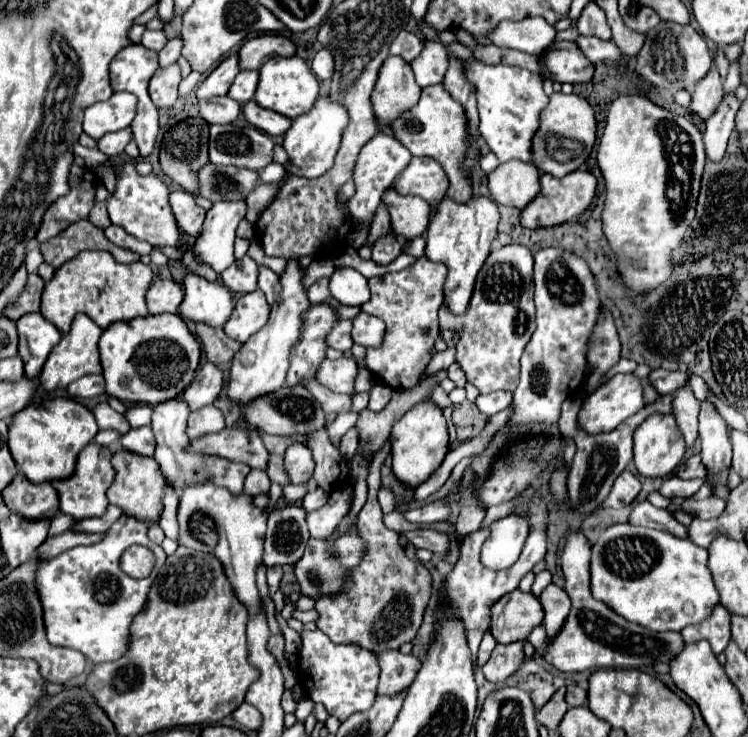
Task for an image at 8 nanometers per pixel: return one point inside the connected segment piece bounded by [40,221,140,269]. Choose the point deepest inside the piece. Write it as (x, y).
(65, 246)

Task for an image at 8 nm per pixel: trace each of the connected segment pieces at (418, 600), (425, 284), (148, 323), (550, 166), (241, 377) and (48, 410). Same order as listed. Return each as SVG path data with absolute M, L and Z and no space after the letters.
M382 447L372 459L368 475L368 501L362 507L356 523L364 541L368 541L364 561L360 569L350 573L350 581L344 585L344 595L338 593L332 597L322 597L314 605L320 615L316 625L332 641L358 643L372 653L378 653L378 649L398 649L402 643L412 641L432 593L432 577L424 563L410 559L400 545L400 535L382 523L382 509L376 495L380 489L380 467L388 455L390 449Z
M424 255L402 271L368 279L372 297L360 309L386 323L382 345L366 349L366 367L380 383L394 389L410 389L418 383L432 357L430 349L440 335L438 309L444 299L446 273L448 267L444 263L434 263Z
M160 313L110 325L100 337L100 357L108 395L120 401L156 405L180 395L192 383L200 361L200 343L180 315Z
M552 93L548 107L540 115L540 129L532 141L534 165L542 173L552 173L554 177L564 177L576 171L592 153L596 143L596 117L592 105L578 95Z
M298 259L286 261L286 269L280 275L282 291L276 303L272 305L268 323L258 333L254 333L232 359L228 397L234 403L244 405L256 397L262 397L264 393L272 393L280 389L286 383L286 371L290 367L290 349L300 341L300 333L304 325L302 313L310 307L306 287L304 287L304 275L306 275L306 269L298 263Z
M52 399L38 405L28 405L28 409L22 409L12 417L8 447L18 469L32 483L44 483L68 479L76 469L80 449L88 445L96 433L96 419L82 403L74 399Z

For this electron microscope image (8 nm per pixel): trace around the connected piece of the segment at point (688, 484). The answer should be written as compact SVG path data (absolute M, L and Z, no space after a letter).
M670 477L668 481L662 483L662 487L658 489L658 493L662 497L692 497L698 489L702 487L702 479L692 479L692 481L684 481L678 477Z

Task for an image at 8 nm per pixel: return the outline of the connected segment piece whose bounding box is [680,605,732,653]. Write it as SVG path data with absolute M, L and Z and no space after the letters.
M716 605L704 621L686 625L680 633L686 643L706 639L712 645L714 653L722 653L732 637L730 629L728 629L728 621L730 621L730 613L722 605Z

